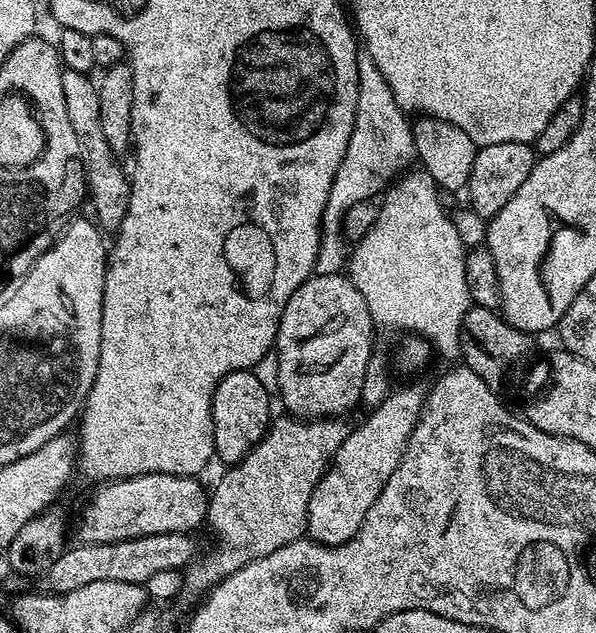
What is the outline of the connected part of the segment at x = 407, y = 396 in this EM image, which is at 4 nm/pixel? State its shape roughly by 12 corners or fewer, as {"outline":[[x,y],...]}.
{"outline":[[425,386],[393,388],[349,432],[306,533],[341,545],[394,475]]}

